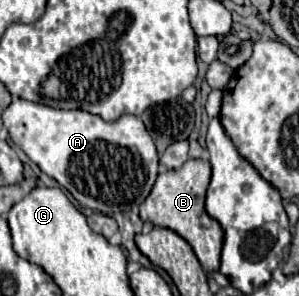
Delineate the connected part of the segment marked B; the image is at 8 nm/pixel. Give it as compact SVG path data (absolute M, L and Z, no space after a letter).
M189 159L181 169L159 173L151 195L141 203L141 219L155 227L165 227L181 235L195 251L203 271L213 273L219 269L223 229L205 213L205 191L211 181L211 165L201 159Z

